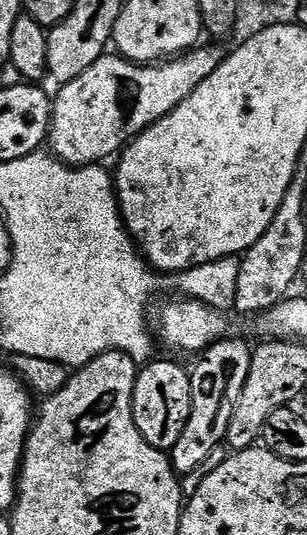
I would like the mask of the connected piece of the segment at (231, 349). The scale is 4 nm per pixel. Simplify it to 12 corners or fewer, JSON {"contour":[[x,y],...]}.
{"contour":[[226,336],[191,366],[178,476],[226,445],[254,347]]}

